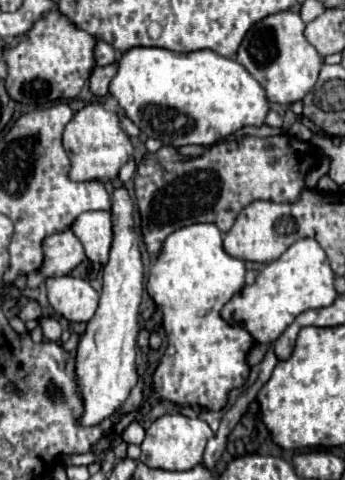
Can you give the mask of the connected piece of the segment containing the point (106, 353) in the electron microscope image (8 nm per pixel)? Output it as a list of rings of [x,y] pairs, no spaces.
[[[126,189],[112,193],[112,215],[114,215],[114,241],[110,249],[110,261],[102,271],[102,293],[96,315],[88,321],[86,331],[78,343],[76,353],[76,381],[82,397],[82,417],[78,419],[84,427],[94,427],[104,419],[118,413],[122,403],[128,399],[132,387],[138,383],[136,371],[136,335],[140,299],[144,291],[144,267],[138,251],[138,237],[132,231],[132,201]]]

